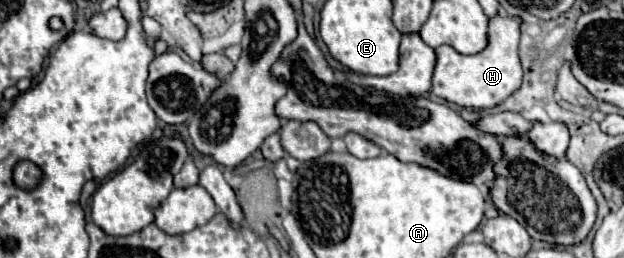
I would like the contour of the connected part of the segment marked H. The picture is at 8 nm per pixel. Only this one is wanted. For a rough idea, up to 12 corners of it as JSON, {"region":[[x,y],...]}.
{"region":[[520,16],[472,56],[436,48],[432,92],[486,110],[520,88]]}

